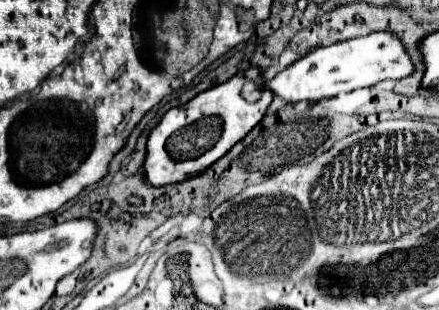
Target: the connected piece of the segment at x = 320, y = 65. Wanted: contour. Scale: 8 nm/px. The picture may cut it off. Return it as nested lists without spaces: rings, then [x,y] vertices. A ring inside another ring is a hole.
[[[372,32],[368,36],[344,40],[330,44],[326,48],[316,48],[304,58],[296,60],[286,70],[278,72],[270,80],[270,90],[288,104],[296,102],[318,102],[324,98],[334,98],[340,92],[352,92],[356,88],[374,86],[380,80],[406,78],[414,70],[404,46],[390,32]]]

